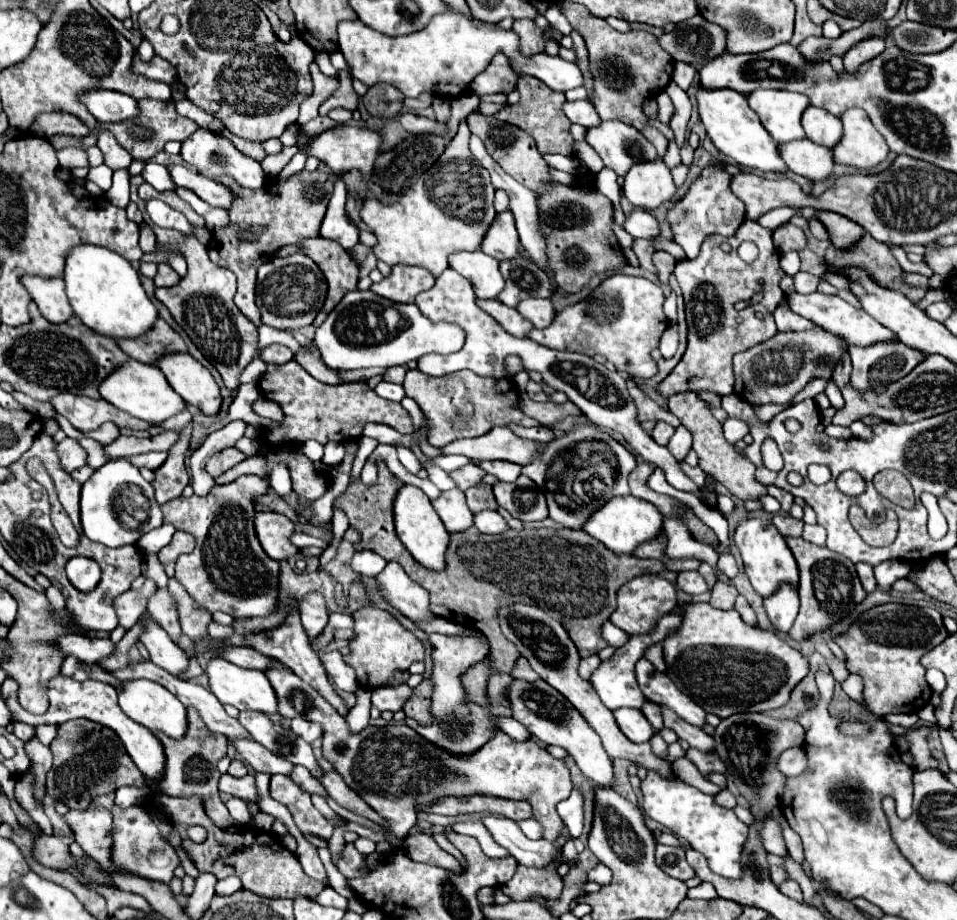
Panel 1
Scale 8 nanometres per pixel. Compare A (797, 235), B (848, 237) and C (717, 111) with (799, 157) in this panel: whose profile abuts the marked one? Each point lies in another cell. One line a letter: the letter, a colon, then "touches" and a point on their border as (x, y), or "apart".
A: apart
B: apart
C: touches (782, 157)

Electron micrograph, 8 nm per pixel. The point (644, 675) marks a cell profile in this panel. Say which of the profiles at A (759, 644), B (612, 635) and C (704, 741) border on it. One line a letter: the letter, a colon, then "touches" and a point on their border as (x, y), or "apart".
A: touches (684, 693)
B: apart
C: touches (680, 717)

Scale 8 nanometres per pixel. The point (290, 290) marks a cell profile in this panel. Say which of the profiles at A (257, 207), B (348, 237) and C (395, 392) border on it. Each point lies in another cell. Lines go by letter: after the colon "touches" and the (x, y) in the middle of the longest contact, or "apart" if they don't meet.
A: touches (255, 288)
B: apart
C: apart

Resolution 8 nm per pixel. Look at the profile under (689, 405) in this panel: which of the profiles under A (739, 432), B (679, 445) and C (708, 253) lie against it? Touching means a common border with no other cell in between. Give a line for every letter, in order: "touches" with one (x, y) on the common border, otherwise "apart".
A: touches (725, 438)
B: touches (690, 434)
C: touches (683, 392)

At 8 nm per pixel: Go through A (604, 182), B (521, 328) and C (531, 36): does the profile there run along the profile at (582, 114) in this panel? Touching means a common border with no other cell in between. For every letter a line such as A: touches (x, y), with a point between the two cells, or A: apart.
A: apart
B: apart
C: apart

